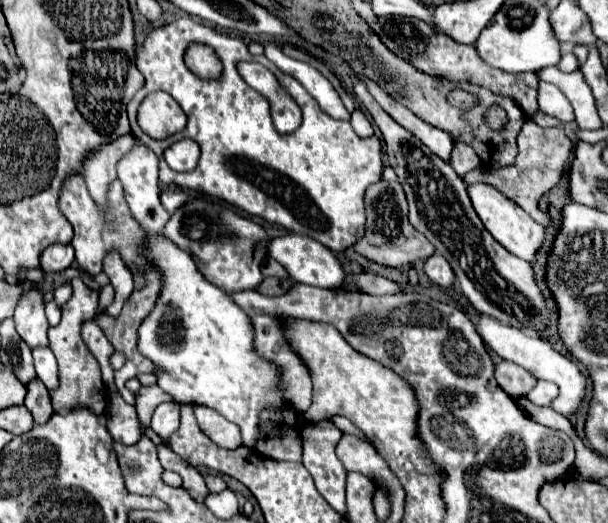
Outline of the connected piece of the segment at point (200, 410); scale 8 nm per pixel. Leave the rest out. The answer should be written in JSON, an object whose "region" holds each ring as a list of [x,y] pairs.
{"region":[[[201,405],[194,406],[195,418],[201,432],[211,438],[219,448],[239,448],[241,446],[241,430],[236,424],[229,422],[215,410]]]}

